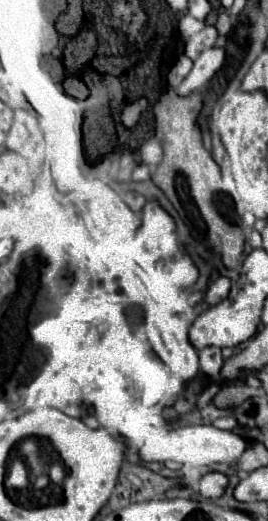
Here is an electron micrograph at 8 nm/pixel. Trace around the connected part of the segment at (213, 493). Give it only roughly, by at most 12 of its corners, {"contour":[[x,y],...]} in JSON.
{"contour":[[209,471],[201,477],[199,493],[217,499],[227,487],[227,475]]}

